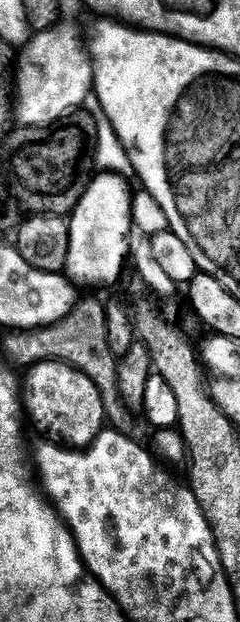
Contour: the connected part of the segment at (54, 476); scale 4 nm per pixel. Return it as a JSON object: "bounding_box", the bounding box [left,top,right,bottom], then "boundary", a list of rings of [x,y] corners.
{"bounding_box":[45,429,215,563],"boundary":[[[104,429],[98,432],[96,439],[99,440],[97,440],[96,443],[84,453],[84,455],[79,451],[75,451],[79,449],[67,449],[71,451],[59,451],[56,453],[55,464],[53,464],[47,471],[47,487],[45,486],[45,491],[57,506],[57,510],[63,522],[67,524],[69,521],[77,521],[79,527],[81,527],[81,523],[89,523],[89,521],[109,521],[109,517],[113,517],[113,521],[119,521],[119,527],[123,529],[123,527],[125,527],[125,525],[121,525],[123,521],[133,521],[133,523],[139,523],[139,521],[141,521],[141,527],[137,525],[137,527],[133,527],[133,531],[135,531],[135,529],[141,531],[141,539],[163,539],[163,563],[169,561],[171,557],[173,557],[175,561],[183,561],[183,557],[189,559],[191,553],[193,553],[193,549],[211,551],[211,547],[215,544],[215,538],[211,532],[211,526],[207,524],[207,518],[203,516],[203,510],[197,501],[197,497],[191,492],[190,486],[183,484],[182,487],[177,480],[170,479],[170,477],[167,476],[157,464],[155,464],[156,456],[154,454],[151,456],[141,444],[134,443],[131,439],[126,439],[126,437],[122,435],[123,433],[124,432],[119,429]]]}

